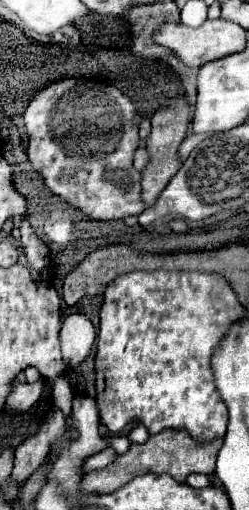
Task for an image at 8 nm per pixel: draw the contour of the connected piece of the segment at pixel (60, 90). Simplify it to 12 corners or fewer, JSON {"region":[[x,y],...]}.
{"region":[[92,79],[24,111],[28,159],[94,221],[140,215],[140,115]]}

